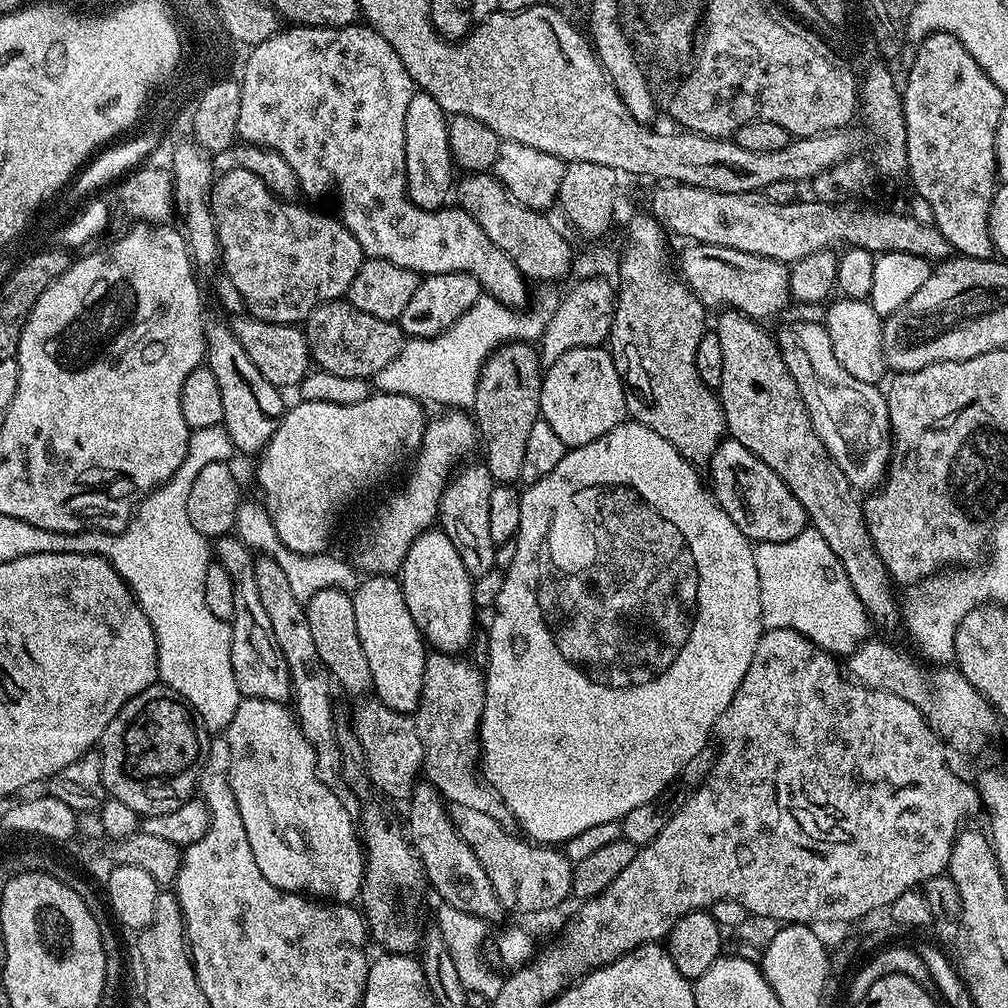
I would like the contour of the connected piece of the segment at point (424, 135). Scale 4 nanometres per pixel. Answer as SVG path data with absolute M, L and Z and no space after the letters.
M413 91L404 119L404 153L406 154L406 186L412 203L422 210L436 211L449 203L454 192L452 151L448 137L449 113L442 110L426 92Z

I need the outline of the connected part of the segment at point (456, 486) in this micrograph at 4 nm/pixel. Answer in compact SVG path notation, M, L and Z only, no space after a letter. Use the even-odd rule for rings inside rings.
M483 462L467 464L465 463L444 486L438 524L446 534L446 538L454 542L454 550L458 550L458 558L462 558L462 566L466 566L468 573L475 578L486 574L486 570L496 567L497 545L494 538L490 538L490 494L494 481Z

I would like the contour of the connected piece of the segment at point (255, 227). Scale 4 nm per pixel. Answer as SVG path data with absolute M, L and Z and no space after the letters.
M235 166L229 167L229 172L224 172L215 177L212 185L212 217L216 219L216 229L218 230L218 242L220 243L220 260L224 268L223 275L228 276L230 281L234 282L242 298L244 299L245 309L258 320L274 322L275 324L295 324L307 321L308 315L314 311L319 304L325 304L331 300L341 299L347 293L348 287L354 282L354 274L365 262L365 254L362 246L358 246L358 238L346 230L346 226L335 215L327 216L324 212L315 212L312 208L303 208L300 202L293 202L274 195L258 178L258 174L250 174L250 170L242 170Z

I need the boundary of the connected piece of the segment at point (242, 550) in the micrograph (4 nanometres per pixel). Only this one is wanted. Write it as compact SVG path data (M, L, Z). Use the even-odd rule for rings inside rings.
M229 534L215 541L214 556L217 563L226 567L226 572L234 582L234 618L230 622L231 665L234 669L235 685L238 686L241 697L287 701L292 695L289 668L278 648L277 639L274 638L270 618L259 599L258 582L254 573L256 560L251 549L240 538Z

